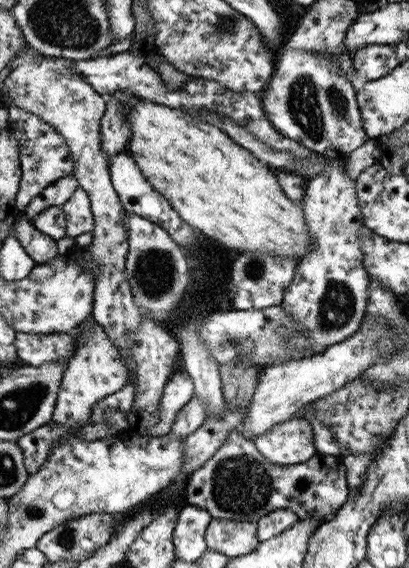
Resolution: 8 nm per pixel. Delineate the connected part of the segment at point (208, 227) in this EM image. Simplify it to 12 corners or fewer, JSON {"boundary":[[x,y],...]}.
{"boundary":[[141,97],[127,152],[190,226],[300,262],[313,236],[261,159]]}

